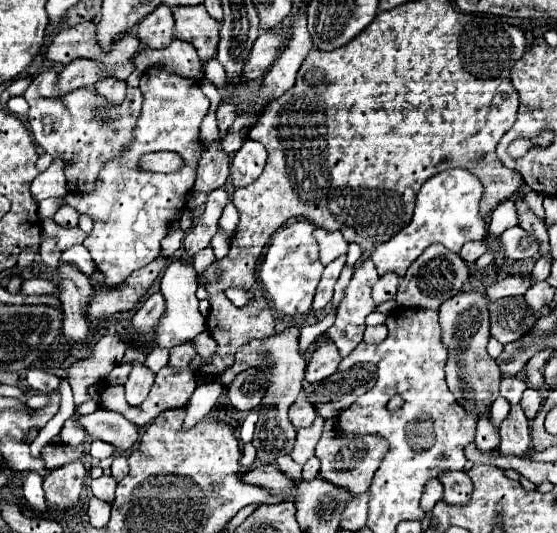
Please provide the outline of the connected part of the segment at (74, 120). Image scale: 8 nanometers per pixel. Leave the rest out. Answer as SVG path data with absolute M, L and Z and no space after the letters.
M57 68L39 74L25 90L23 98L29 102L29 126L43 152L53 158L59 156L65 162L69 192L87 194L95 188L95 180L103 164L129 148L135 122L141 114L143 94L139 88L127 88L127 96L119 106L103 100L95 88L77 88L63 98L53 98L51 90L55 82Z

